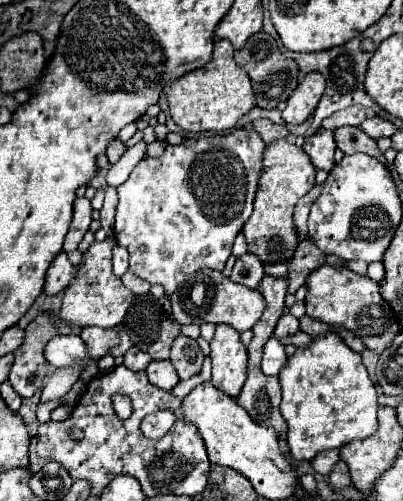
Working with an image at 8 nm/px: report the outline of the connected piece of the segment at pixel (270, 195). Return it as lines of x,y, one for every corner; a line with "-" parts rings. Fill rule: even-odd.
273,140
265,146
263,170
255,196
255,208
251,218
243,226
247,240
247,252
255,254
265,264
289,262
297,248
297,234
293,226
293,208
315,186
315,168
309,162
303,148
297,148
293,140

